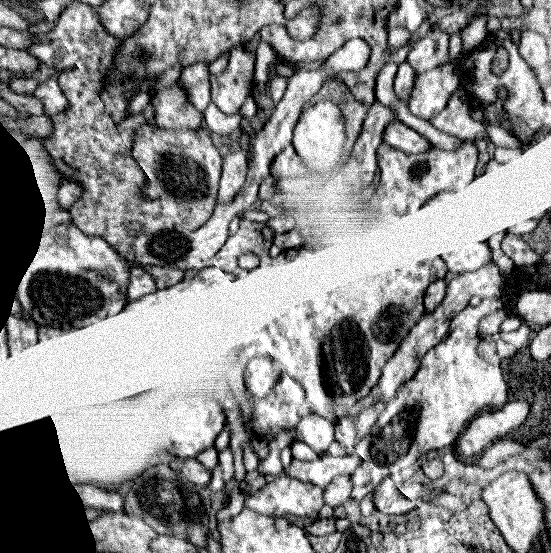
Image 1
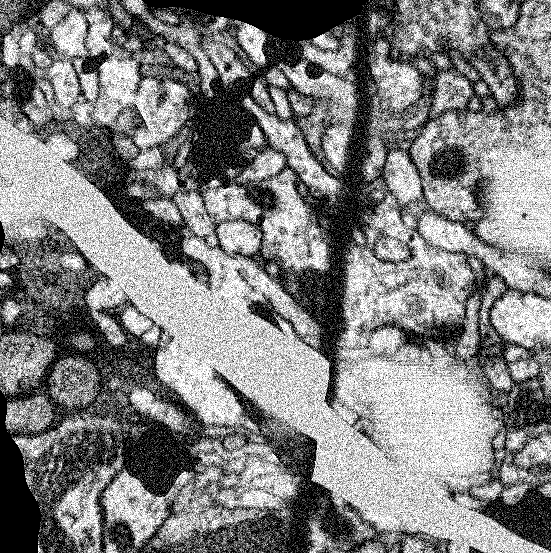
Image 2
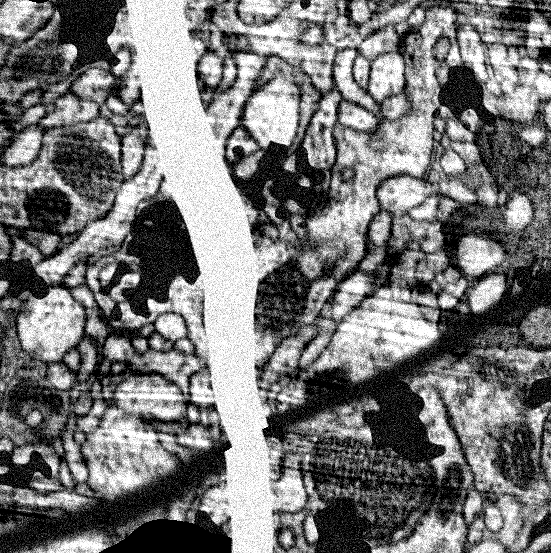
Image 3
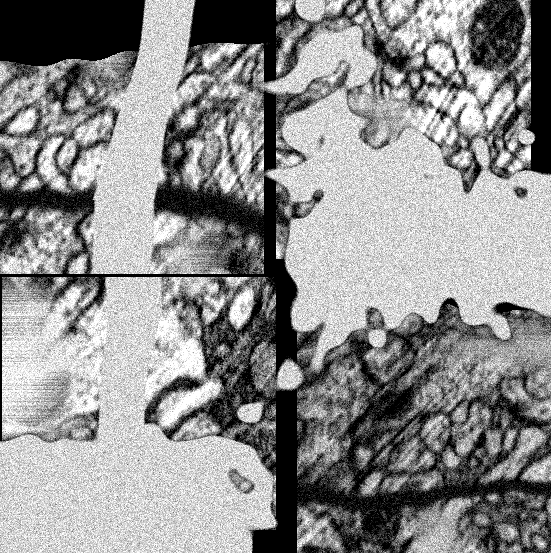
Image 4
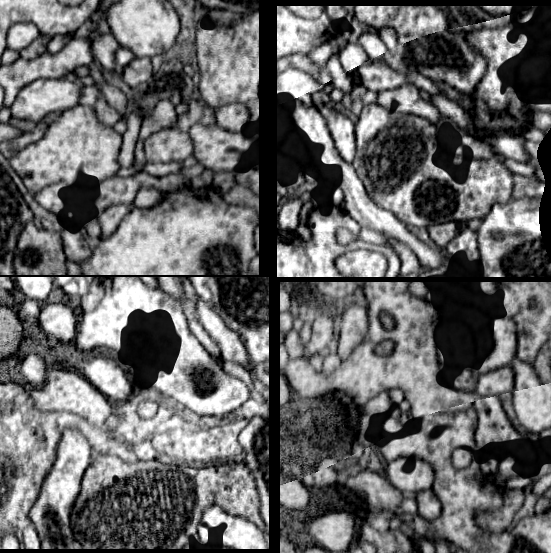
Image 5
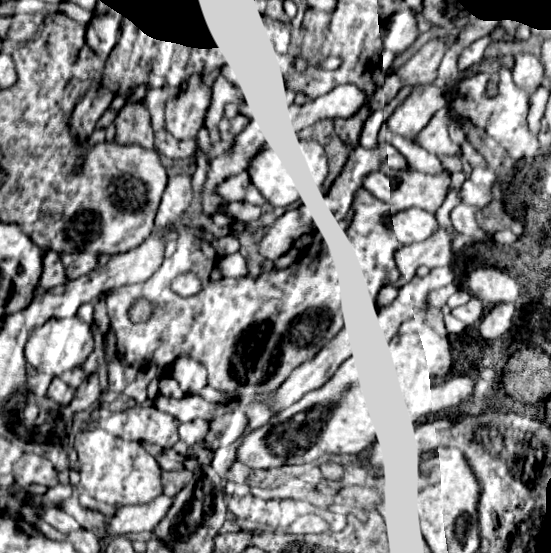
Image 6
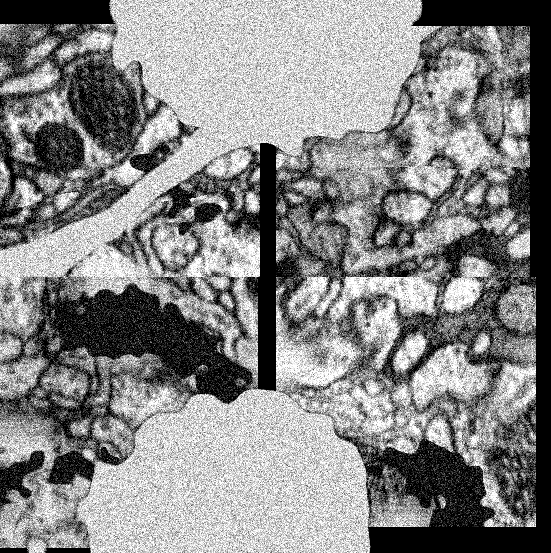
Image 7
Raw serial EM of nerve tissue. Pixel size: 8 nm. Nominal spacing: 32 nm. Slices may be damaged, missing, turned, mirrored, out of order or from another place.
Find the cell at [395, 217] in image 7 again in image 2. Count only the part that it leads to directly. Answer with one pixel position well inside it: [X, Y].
[237, 237]

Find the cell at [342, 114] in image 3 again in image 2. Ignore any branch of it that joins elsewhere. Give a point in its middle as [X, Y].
[260, 168]

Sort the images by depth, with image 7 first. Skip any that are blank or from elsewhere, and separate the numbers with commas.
7, 5, 3, 4, 1, 6, 2

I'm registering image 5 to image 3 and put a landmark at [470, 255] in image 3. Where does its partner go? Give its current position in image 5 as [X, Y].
[340, 531]

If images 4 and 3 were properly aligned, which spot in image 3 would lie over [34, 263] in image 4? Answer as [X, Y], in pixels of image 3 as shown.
[336, 229]

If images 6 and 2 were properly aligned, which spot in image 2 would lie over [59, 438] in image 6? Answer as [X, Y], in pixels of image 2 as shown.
[519, 415]

